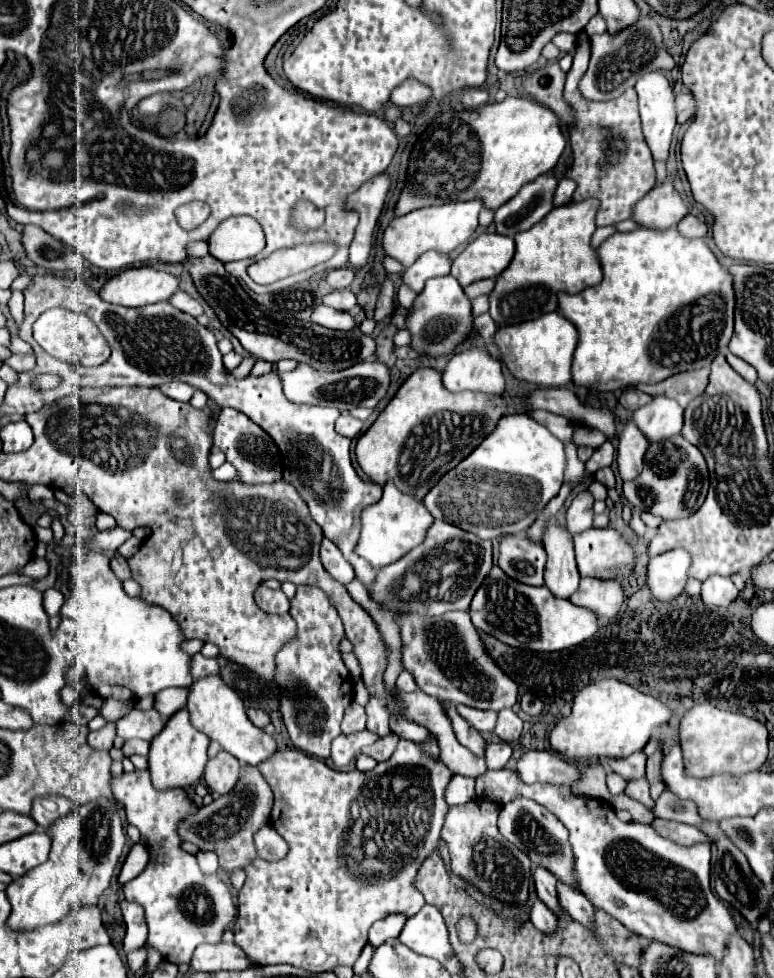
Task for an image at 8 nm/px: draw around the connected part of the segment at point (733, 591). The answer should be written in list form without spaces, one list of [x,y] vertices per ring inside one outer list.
[[[712,575],[702,583],[702,601],[704,605],[728,607],[738,597],[738,589],[728,577]]]

